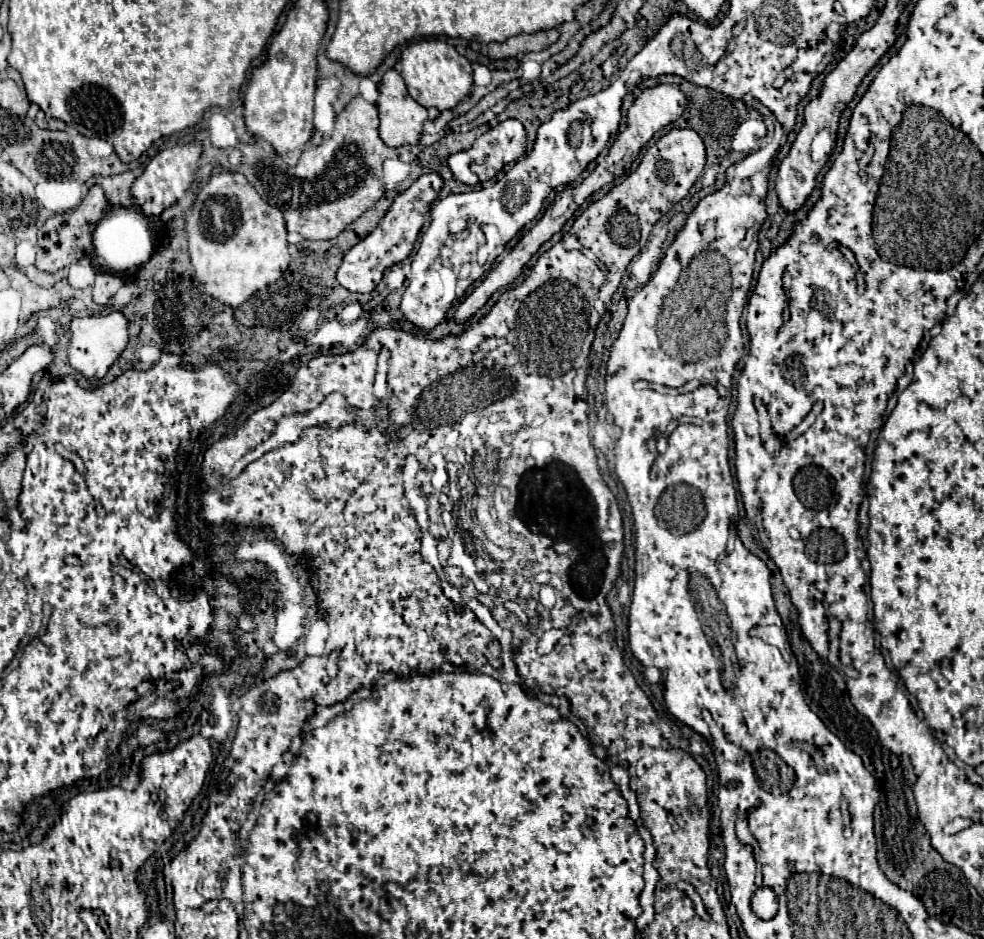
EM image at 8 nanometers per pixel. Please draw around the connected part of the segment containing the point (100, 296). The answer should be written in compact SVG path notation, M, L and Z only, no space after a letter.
M98 273L94 283L94 303L106 305L108 299L122 287L124 279L114 273Z

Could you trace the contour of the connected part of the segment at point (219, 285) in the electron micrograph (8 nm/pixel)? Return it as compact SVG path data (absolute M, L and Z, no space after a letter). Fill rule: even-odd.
M222 171L210 177L210 181L196 195L194 209L186 219L186 231L188 231L188 249L190 249L196 277L204 283L206 293L210 293L212 297L216 297L218 301L230 307L242 305L254 291L264 289L266 285L278 281L290 265L286 223L282 211L278 211L278 207L268 205L254 191L254 187L246 181L242 173Z

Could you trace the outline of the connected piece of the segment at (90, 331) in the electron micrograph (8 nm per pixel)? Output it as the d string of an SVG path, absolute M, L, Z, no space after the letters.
M112 311L110 315L74 317L70 323L70 331L72 339L68 345L68 361L88 379L102 379L128 345L128 319L120 311Z

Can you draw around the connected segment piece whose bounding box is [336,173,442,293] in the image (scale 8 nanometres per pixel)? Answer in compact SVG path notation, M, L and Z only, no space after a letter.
M426 173L418 177L404 193L400 193L392 201L390 209L382 217L378 227L344 255L342 265L338 267L336 273L338 283L348 291L370 293L374 289L374 277L382 277L390 265L400 263L410 255L426 219L426 209L430 211L430 205L438 197L440 189L442 189L442 177L438 173Z

